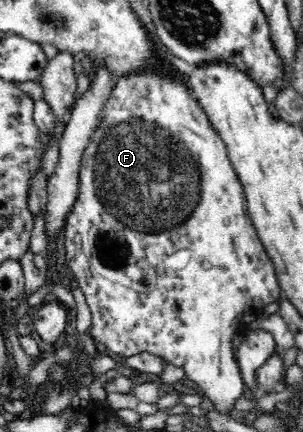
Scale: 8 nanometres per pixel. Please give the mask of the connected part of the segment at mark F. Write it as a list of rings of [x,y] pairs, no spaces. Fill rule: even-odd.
[[[135,73],[119,79],[113,86],[102,110],[100,126],[95,129],[91,142],[85,148],[79,164],[79,193],[71,212],[66,216],[65,238],[66,265],[76,276],[86,302],[91,310],[90,334],[95,342],[102,342],[121,357],[150,352],[168,363],[183,368],[185,376],[196,382],[203,395],[212,403],[218,414],[230,416],[245,388],[239,365],[235,361],[233,340],[238,326],[257,320],[265,312],[265,306],[282,297],[278,277],[263,243],[258,237],[247,210],[247,201],[235,169],[229,160],[223,139],[213,128],[207,113],[197,105],[192,89],[181,79],[157,73]]]

